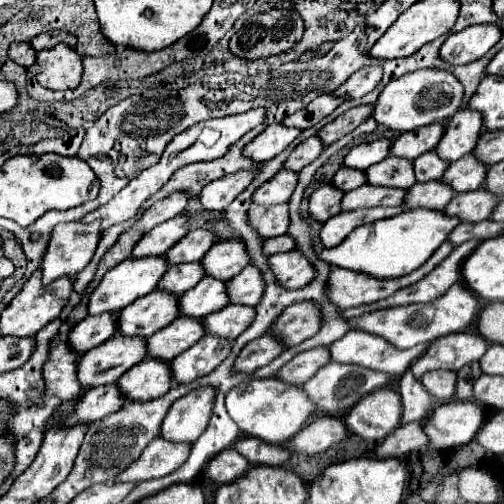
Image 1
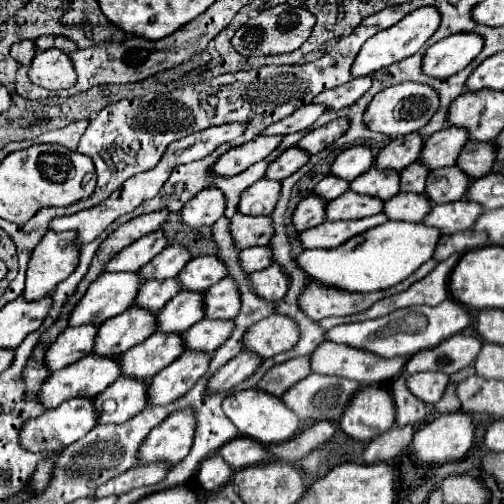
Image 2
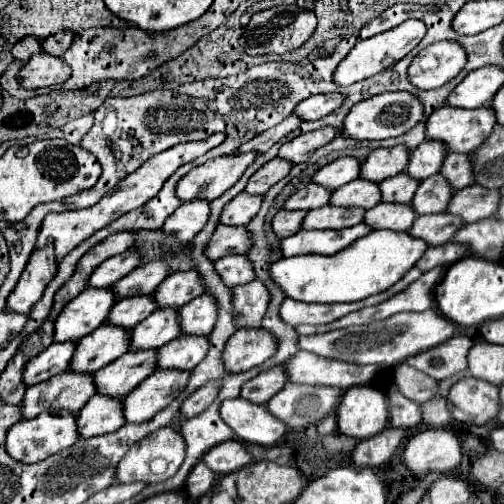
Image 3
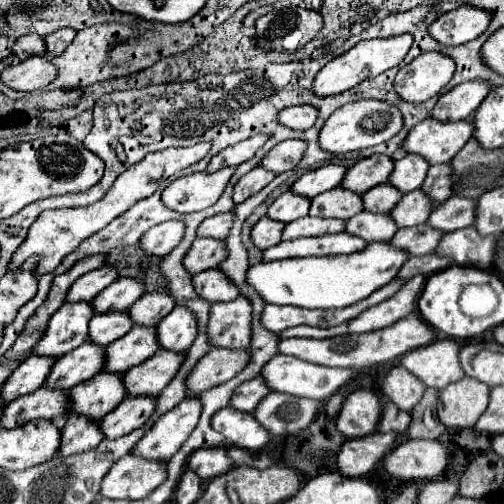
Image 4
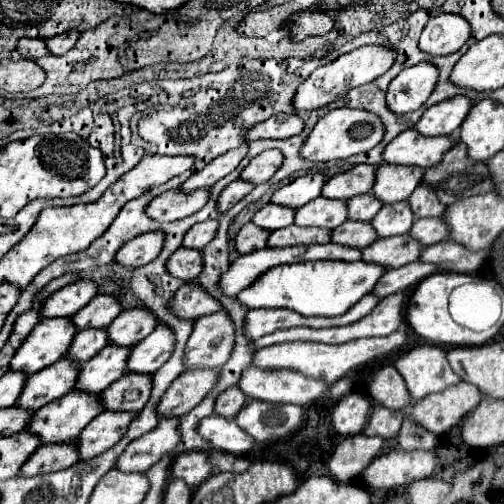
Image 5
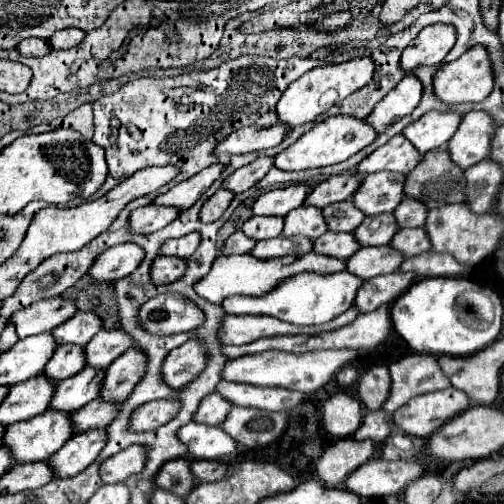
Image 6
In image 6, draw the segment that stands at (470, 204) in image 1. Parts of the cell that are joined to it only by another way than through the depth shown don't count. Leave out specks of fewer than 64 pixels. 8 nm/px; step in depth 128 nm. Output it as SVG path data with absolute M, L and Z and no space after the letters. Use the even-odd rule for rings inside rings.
M366 246L360 248L350 260L346 260L346 272L360 276L362 280L396 272L402 264L402 254L390 246Z

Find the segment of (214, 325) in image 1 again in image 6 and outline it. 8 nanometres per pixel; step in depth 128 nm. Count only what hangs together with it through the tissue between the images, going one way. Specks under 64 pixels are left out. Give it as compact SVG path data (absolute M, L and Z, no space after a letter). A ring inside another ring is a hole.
M92 400L84 408L80 408L80 412L70 414L72 432L88 432L88 428L106 428L114 420L118 406L118 402L108 404L102 400Z

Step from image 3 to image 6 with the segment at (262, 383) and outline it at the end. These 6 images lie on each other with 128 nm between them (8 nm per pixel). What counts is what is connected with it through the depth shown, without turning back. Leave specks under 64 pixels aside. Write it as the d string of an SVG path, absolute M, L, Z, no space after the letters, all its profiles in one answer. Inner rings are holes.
M214 392L214 394L208 394L200 402L198 412L194 412L192 420L198 422L198 424L212 424L212 426L216 426L216 424L224 422L224 418L226 418L230 408L232 408L232 404L228 400L224 400L220 394Z

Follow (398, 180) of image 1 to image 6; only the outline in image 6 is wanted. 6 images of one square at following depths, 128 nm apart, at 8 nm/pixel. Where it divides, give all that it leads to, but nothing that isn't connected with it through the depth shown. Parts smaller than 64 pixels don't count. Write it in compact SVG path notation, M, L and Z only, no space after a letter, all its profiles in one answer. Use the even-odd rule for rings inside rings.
M300 206L284 216L284 236L308 236L316 240L326 232L326 224L322 220L320 208Z

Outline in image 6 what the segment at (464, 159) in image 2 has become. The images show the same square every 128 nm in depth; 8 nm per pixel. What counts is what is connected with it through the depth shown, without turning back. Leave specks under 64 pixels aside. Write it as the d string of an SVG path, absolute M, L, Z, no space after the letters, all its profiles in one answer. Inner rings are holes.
M404 198L398 208L394 210L394 218L398 222L398 228L420 228L424 226L428 210L424 208L424 204Z

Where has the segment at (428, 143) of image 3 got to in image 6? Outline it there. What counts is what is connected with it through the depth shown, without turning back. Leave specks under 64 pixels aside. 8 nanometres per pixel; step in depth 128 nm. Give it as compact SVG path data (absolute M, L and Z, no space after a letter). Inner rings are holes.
M376 172L368 174L360 188L352 196L352 204L360 208L366 216L376 216L376 214L386 214L394 212L400 200L404 198L402 194L404 186L404 176L396 172Z

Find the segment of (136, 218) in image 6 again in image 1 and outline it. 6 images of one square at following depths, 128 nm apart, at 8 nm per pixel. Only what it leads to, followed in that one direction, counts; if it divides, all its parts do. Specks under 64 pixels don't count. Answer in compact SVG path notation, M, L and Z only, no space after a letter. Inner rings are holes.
M270 124L262 134L258 134L250 144L244 146L242 156L250 158L252 162L266 162L280 154L296 136L300 134L298 128L286 128L282 124Z

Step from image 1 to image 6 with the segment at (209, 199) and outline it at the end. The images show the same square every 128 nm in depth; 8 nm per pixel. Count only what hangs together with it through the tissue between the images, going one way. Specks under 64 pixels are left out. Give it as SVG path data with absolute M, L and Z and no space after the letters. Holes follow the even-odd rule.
M124 242L104 250L88 270L94 282L116 282L138 268L144 258L144 250L134 242Z

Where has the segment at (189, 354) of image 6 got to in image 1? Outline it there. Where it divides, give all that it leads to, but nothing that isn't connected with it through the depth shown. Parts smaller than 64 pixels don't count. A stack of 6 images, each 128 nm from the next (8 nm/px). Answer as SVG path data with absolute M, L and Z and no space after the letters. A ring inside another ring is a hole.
M298 250L270 256L268 266L270 266L276 282L288 290L304 288L314 278L314 270L312 270L310 262Z

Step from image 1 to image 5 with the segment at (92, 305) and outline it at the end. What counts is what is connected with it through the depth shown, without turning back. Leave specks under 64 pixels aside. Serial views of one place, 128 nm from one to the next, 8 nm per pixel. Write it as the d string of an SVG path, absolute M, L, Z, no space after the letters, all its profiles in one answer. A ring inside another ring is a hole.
M48 318L42 320L24 340L24 344L16 350L10 362L10 372L34 374L42 368L58 362L72 338L76 336L76 328L70 318Z

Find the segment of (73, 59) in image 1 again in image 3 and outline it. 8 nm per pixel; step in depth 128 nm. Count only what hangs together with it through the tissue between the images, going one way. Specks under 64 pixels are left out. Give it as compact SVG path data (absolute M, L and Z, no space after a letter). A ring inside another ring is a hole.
M50 54L32 56L32 60L28 60L18 72L20 86L24 86L28 90L60 84L60 82L68 80L68 76L70 76L68 64L62 58L56 58Z

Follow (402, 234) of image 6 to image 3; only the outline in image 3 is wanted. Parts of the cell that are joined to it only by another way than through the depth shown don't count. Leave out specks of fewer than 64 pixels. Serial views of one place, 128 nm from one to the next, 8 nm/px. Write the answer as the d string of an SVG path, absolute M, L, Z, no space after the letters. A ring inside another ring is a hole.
M474 184L470 188L456 190L444 212L462 218L464 224L472 224L490 218L498 208L498 198L498 190L486 190Z

